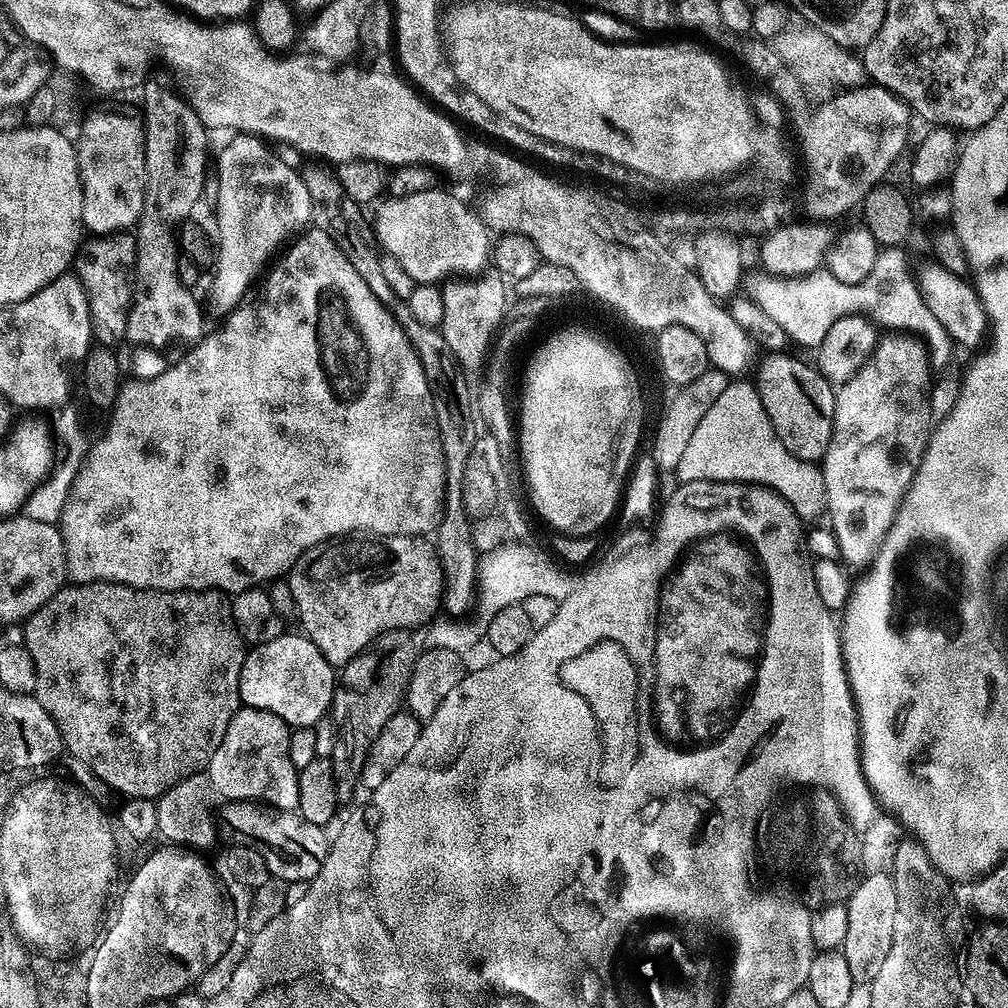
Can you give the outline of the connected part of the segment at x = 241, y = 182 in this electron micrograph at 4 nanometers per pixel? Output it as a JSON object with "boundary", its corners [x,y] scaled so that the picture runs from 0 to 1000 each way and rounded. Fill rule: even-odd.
{"boundary":[[[234,133],[229,137],[231,139],[218,151],[218,160],[212,163],[213,173],[218,178],[212,201],[218,238],[216,234],[210,294],[218,312],[229,310],[245,295],[242,293],[250,277],[254,273],[257,275],[267,259],[279,249],[278,241],[289,239],[295,231],[307,225],[310,217],[310,197],[304,189],[301,174],[284,165],[259,136]]]}

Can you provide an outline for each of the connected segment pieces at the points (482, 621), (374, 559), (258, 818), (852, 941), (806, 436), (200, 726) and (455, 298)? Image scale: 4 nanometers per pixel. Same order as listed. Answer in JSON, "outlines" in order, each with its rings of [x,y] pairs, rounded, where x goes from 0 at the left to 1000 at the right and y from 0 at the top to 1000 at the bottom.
{"outlines":[[[[485,543],[480,552],[477,551],[472,564],[472,598],[470,610],[467,613],[439,613],[433,615],[425,623],[421,631],[421,639],[427,643],[449,643],[457,649],[463,648],[463,643],[468,643],[472,638],[479,636],[484,629],[486,613],[500,605],[507,599],[518,599],[526,589],[539,589],[541,592],[558,596],[566,589],[569,575],[566,575],[557,564],[555,559],[545,559],[540,551],[522,544],[502,544],[493,547]]],[[[346,530],[338,532],[332,536],[321,536],[317,540],[313,540],[308,546],[304,546],[294,555],[294,559],[290,561],[285,568],[284,574],[288,585],[292,589],[292,597],[294,598],[293,610],[298,611],[298,619],[301,630],[312,637],[312,641],[315,641],[315,645],[323,653],[323,657],[327,657],[330,664],[336,665],[342,659],[348,657],[350,652],[354,650],[360,643],[364,643],[369,636],[377,630],[378,627],[385,627],[388,623],[404,623],[408,624],[409,619],[413,619],[429,602],[436,600],[438,595],[438,583],[435,578],[435,560],[431,555],[430,549],[427,547],[427,540],[424,535],[417,532],[370,532],[368,530]]],[[[228,794],[221,800],[222,803],[217,803],[216,813],[221,824],[223,821],[230,828],[229,836],[252,839],[252,843],[256,843],[256,847],[264,851],[264,859],[269,863],[273,872],[285,876],[308,874],[313,870],[315,863],[319,863],[319,855],[323,855],[327,836],[327,825],[322,818],[304,815],[304,812],[300,812],[295,805],[272,802],[268,798],[259,798],[253,794]]],[[[880,864],[867,865],[861,870],[858,868],[839,896],[843,916],[839,923],[839,935],[835,943],[839,950],[839,958],[843,958],[845,973],[853,978],[861,978],[864,977],[867,970],[871,970],[871,962],[875,962],[875,953],[879,950],[879,946],[883,946],[883,935],[887,931],[889,892],[887,891],[887,875],[884,868]]],[[[777,348],[757,354],[748,371],[750,390],[752,395],[756,395],[764,423],[768,423],[768,431],[772,431],[776,442],[780,442],[788,454],[813,458],[816,457],[825,434],[829,385],[803,358],[802,362],[798,357],[782,352],[781,348]]],[[[92,575],[90,577],[71,577],[60,583],[43,601],[34,605],[23,616],[24,635],[22,642],[34,653],[36,666],[37,696],[54,712],[63,737],[63,745],[73,752],[81,752],[101,776],[105,776],[112,787],[120,786],[120,791],[135,791],[154,795],[165,783],[183,774],[186,770],[201,767],[206,761],[208,752],[212,752],[212,744],[220,737],[224,729],[224,720],[228,720],[228,712],[240,701],[238,696],[238,670],[244,650],[242,634],[236,629],[234,618],[230,612],[230,604],[223,588],[217,585],[188,587],[162,587],[148,583],[134,583],[124,579],[114,579],[108,575]]],[[[488,268],[473,276],[458,276],[439,283],[439,314],[436,327],[438,335],[442,335],[442,343],[446,343],[448,354],[459,368],[461,365],[464,369],[472,369],[479,363],[484,345],[486,349],[501,320],[500,305],[504,302],[504,290],[500,287],[500,282],[502,283],[501,275]]]]}

